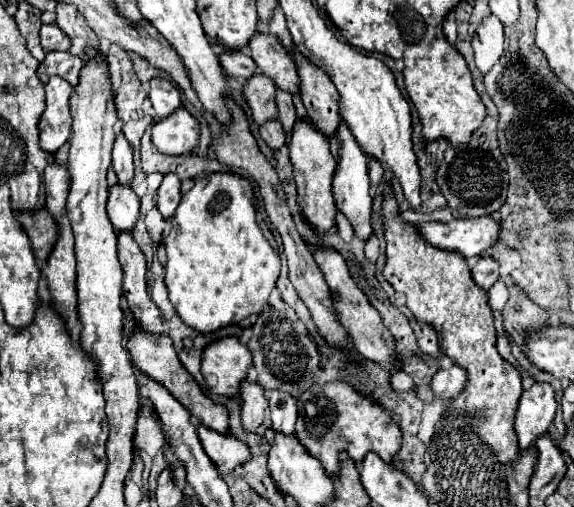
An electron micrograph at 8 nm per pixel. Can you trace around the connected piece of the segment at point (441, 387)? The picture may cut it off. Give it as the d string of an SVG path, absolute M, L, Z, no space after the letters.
M453 366L449 370L439 370L431 380L431 390L437 398L455 398L463 392L467 384L467 372L461 366Z

